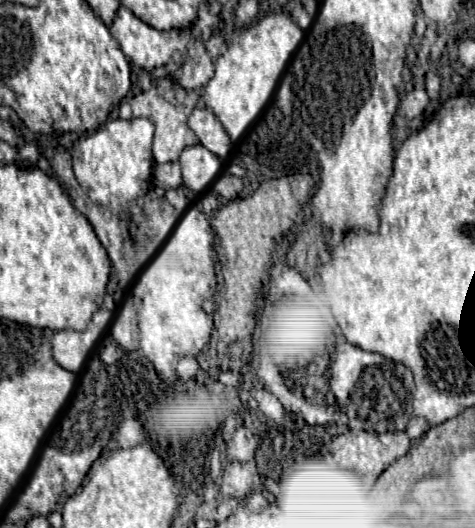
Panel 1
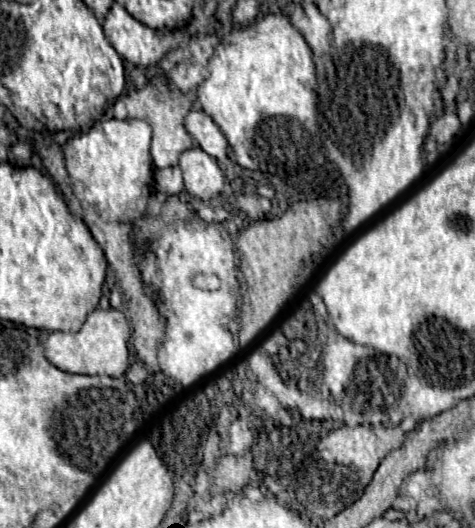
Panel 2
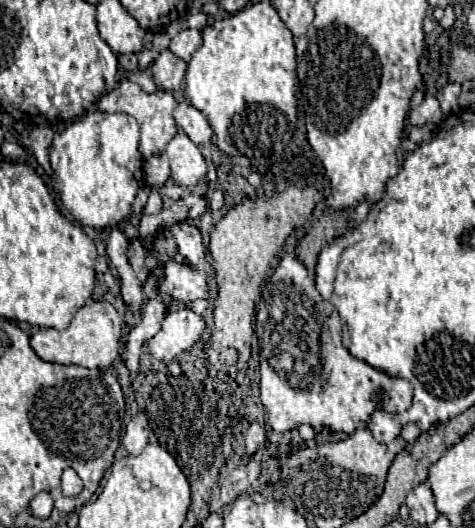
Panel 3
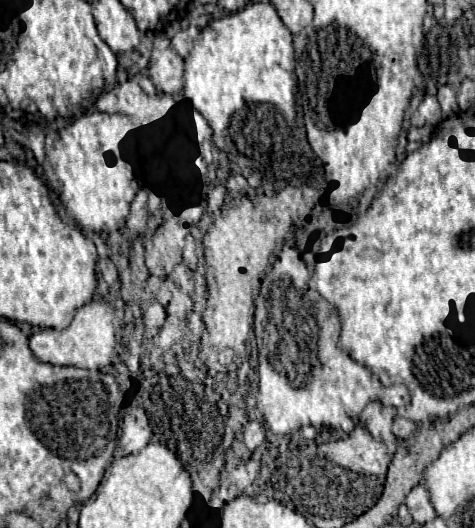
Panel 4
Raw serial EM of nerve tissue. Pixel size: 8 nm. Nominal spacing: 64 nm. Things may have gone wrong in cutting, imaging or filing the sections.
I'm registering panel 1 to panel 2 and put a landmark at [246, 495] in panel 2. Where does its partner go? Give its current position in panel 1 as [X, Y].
[249, 500]

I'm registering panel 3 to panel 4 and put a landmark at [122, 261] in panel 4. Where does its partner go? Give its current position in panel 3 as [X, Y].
[122, 261]

